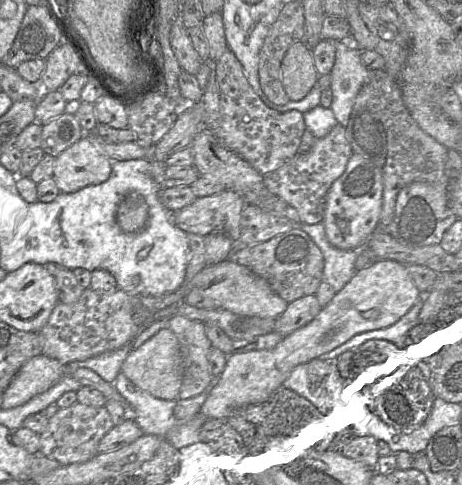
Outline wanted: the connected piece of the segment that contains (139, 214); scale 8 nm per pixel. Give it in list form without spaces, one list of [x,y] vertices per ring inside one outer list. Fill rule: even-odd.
[[[131,191],[120,201],[116,221],[123,232],[138,233],[143,231],[149,220],[149,206],[144,196]]]

